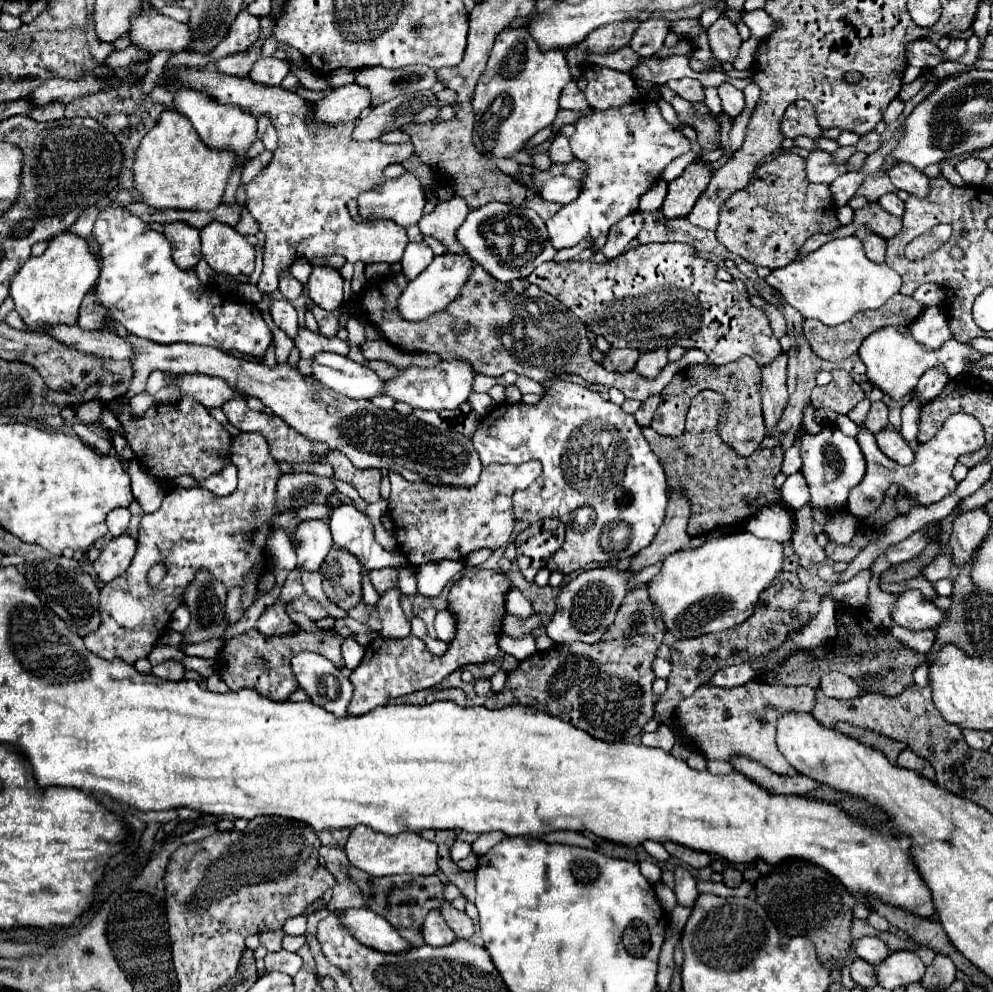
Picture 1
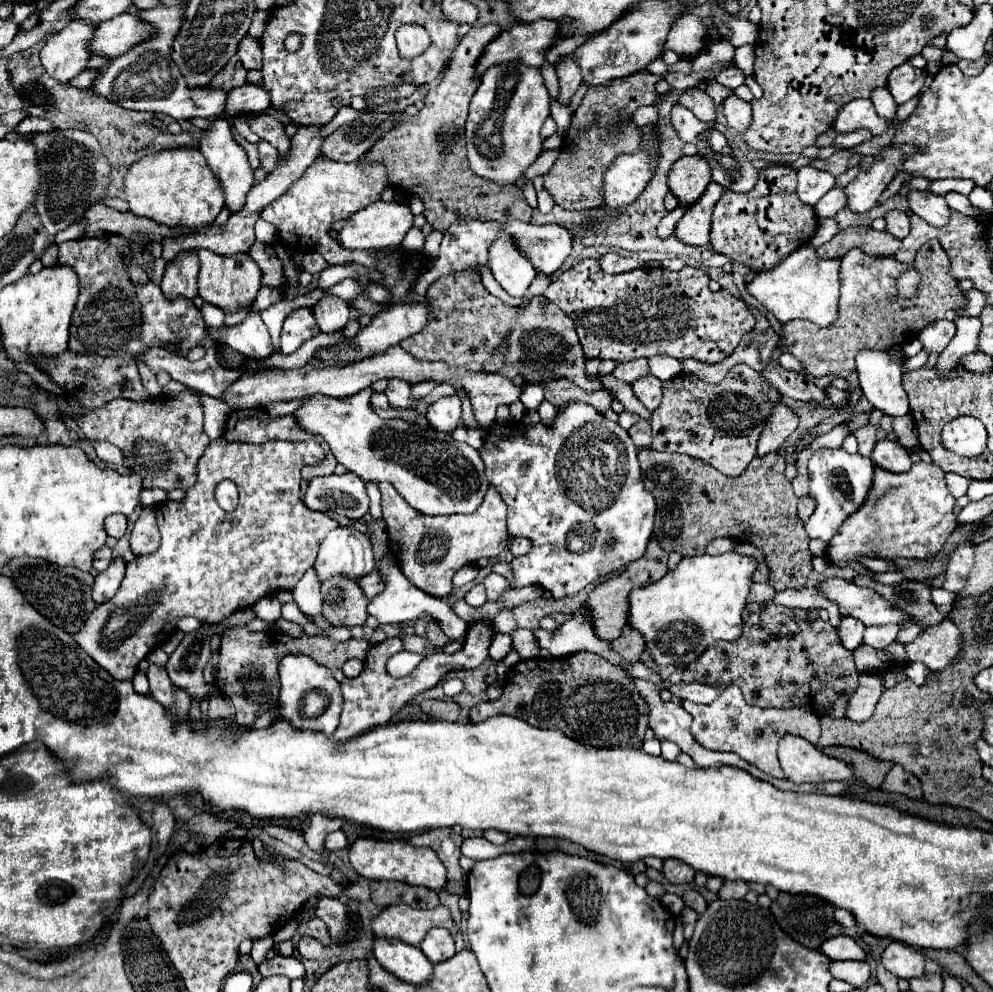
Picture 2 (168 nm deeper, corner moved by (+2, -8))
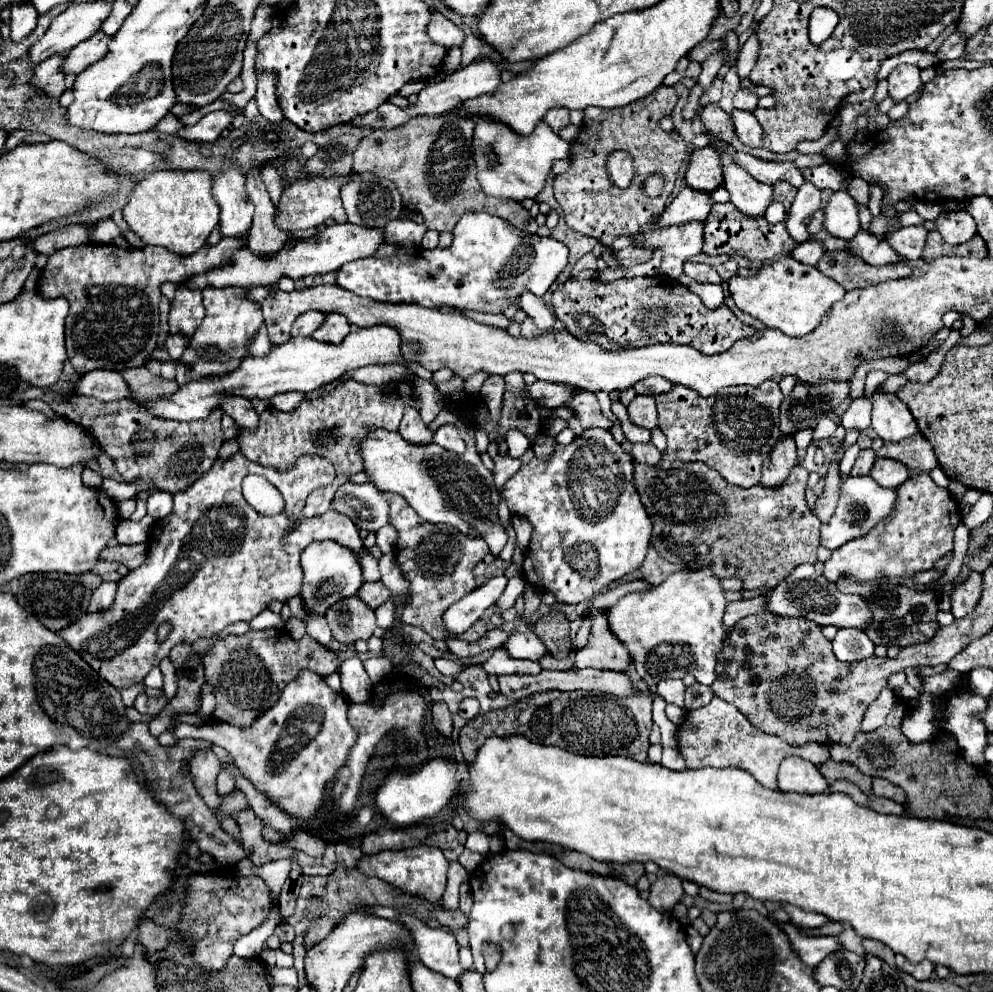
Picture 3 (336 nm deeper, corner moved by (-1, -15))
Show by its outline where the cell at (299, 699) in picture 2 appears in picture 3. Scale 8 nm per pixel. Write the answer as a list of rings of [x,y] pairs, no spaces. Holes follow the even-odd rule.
[[[302,672],[298,680],[294,680],[292,684],[284,688],[280,700],[266,714],[262,714],[252,726],[236,728],[230,724],[210,722],[202,728],[194,728],[192,724],[176,722],[168,726],[168,730],[174,732],[176,740],[202,738],[202,740],[208,740],[212,744],[226,748],[234,756],[240,774],[246,780],[250,780],[258,792],[266,794],[268,800],[274,802],[282,812],[294,818],[310,820],[316,816],[320,808],[328,804],[328,782],[346,764],[350,748],[356,744],[356,738],[358,738],[358,732],[350,726],[346,718],[346,712],[348,712],[348,702],[344,700],[340,692],[334,692],[330,686],[326,686],[322,676],[316,676],[314,672]]]

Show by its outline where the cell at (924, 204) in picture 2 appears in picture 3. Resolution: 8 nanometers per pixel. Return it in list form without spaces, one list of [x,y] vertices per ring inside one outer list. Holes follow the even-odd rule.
[[[946,212],[936,218],[936,228],[948,244],[964,244],[976,234],[976,222],[968,212]]]

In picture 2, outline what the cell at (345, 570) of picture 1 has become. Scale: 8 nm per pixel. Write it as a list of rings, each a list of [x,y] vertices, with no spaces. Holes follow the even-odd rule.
[[[335,575],[321,583],[323,595],[323,617],[333,625],[365,625],[367,617],[367,597],[361,591],[359,583],[345,577]]]

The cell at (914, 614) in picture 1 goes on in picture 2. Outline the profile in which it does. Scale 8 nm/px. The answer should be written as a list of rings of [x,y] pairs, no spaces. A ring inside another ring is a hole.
[[[835,577],[825,583],[819,583],[819,587],[825,593],[825,597],[829,597],[831,601],[835,601],[839,605],[843,615],[853,615],[865,625],[881,627],[881,625],[891,625],[891,623],[905,625],[905,623],[913,621],[913,617],[909,617],[901,609],[889,605],[879,593],[857,587],[851,581]]]

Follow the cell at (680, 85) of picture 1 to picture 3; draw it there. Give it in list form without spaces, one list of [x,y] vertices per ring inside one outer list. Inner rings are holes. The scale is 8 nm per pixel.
[[[718,104],[704,106],[704,110],[700,112],[700,118],[702,118],[706,130],[720,136],[724,142],[732,142],[732,138],[736,136],[732,118]]]

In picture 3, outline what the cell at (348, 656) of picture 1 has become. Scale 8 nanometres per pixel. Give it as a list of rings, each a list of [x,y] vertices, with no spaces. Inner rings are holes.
[[[348,658],[340,666],[342,676],[342,694],[352,704],[364,704],[370,700],[372,682],[364,670],[364,664],[360,658]]]

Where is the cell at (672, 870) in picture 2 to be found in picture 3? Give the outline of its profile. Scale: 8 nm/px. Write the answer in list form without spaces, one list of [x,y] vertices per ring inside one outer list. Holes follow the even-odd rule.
[[[666,874],[666,876],[660,876],[650,886],[648,902],[658,912],[670,912],[674,908],[674,904],[680,900],[682,894],[684,894],[682,880],[678,876],[674,876],[674,874]]]

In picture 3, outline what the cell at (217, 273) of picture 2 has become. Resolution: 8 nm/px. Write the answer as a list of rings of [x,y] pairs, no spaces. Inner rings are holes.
[[[206,288],[204,294],[204,308],[206,316],[192,336],[192,348],[198,352],[204,352],[206,348],[216,348],[230,360],[242,360],[248,354],[248,346],[252,338],[256,336],[260,324],[264,324],[260,316],[260,306],[256,302],[246,300],[246,288]]]

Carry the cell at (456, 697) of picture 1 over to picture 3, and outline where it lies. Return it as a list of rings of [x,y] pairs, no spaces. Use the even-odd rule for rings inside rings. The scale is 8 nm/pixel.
[[[444,702],[432,704],[432,722],[440,734],[444,734],[444,736],[452,734],[452,716],[450,716],[450,710]]]

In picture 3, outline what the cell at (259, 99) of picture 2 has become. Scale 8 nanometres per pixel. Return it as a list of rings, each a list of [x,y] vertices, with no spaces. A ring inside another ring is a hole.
[[[216,110],[206,114],[198,124],[194,126],[184,126],[176,132],[176,136],[184,138],[184,140],[196,140],[196,142],[214,142],[224,128],[228,128],[228,124],[234,120],[232,112],[226,110]]]

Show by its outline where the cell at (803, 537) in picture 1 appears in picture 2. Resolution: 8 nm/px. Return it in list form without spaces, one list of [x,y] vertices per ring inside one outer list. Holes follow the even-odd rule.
[[[639,449],[639,463],[645,489],[653,493],[657,501],[655,529],[653,535],[659,539],[661,547],[671,553],[679,551],[683,557],[693,557],[705,553],[705,545],[717,537],[731,537],[737,541],[753,543],[765,553],[767,565],[771,569],[771,587],[785,591],[789,587],[801,589],[809,575],[813,573],[813,555],[809,551],[809,537],[803,529],[803,521],[797,517],[797,497],[793,493],[791,481],[785,479],[785,457],[781,453],[767,453],[755,457],[747,471],[739,477],[729,477],[711,467],[709,463],[681,453],[659,453],[655,449]]]

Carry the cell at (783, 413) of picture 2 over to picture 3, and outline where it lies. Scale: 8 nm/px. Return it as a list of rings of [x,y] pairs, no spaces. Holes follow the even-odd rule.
[[[788,436],[776,444],[776,450],[772,450],[772,456],[768,456],[768,460],[764,462],[764,474],[760,484],[764,488],[780,488],[794,466],[796,466],[796,444],[792,436]]]

